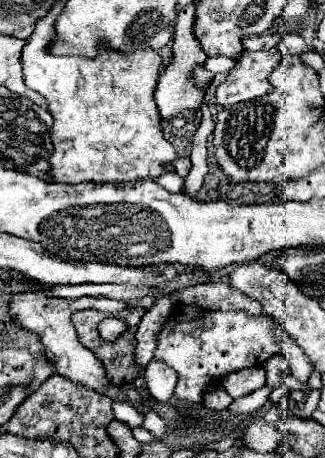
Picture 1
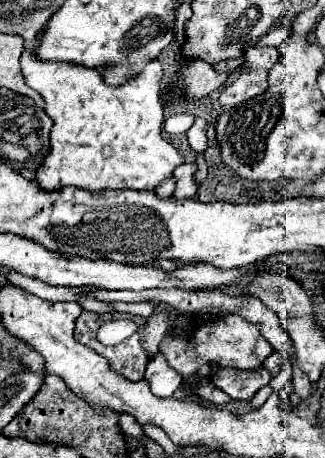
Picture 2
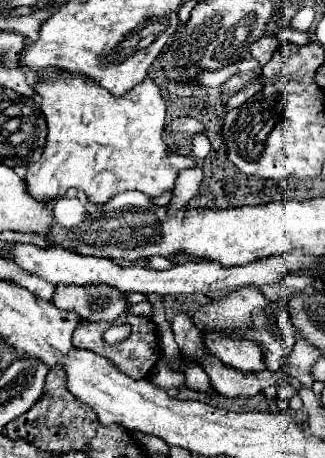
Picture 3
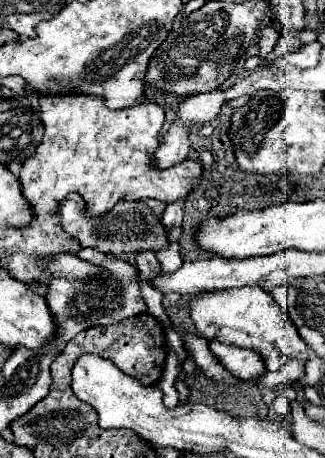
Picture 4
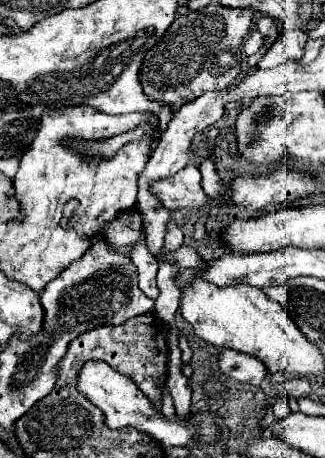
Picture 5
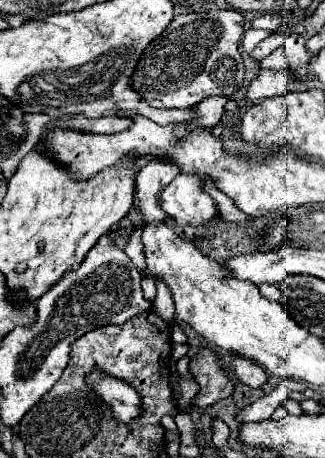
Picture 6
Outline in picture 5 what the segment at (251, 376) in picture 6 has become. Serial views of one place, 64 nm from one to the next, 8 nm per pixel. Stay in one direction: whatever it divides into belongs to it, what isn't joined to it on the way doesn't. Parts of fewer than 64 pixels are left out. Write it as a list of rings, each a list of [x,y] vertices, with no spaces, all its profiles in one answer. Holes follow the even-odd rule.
[[[222,350],[220,354],[220,368],[226,376],[238,380],[238,382],[248,382],[258,386],[266,378],[266,368],[256,360],[254,356],[240,354],[236,350]]]

